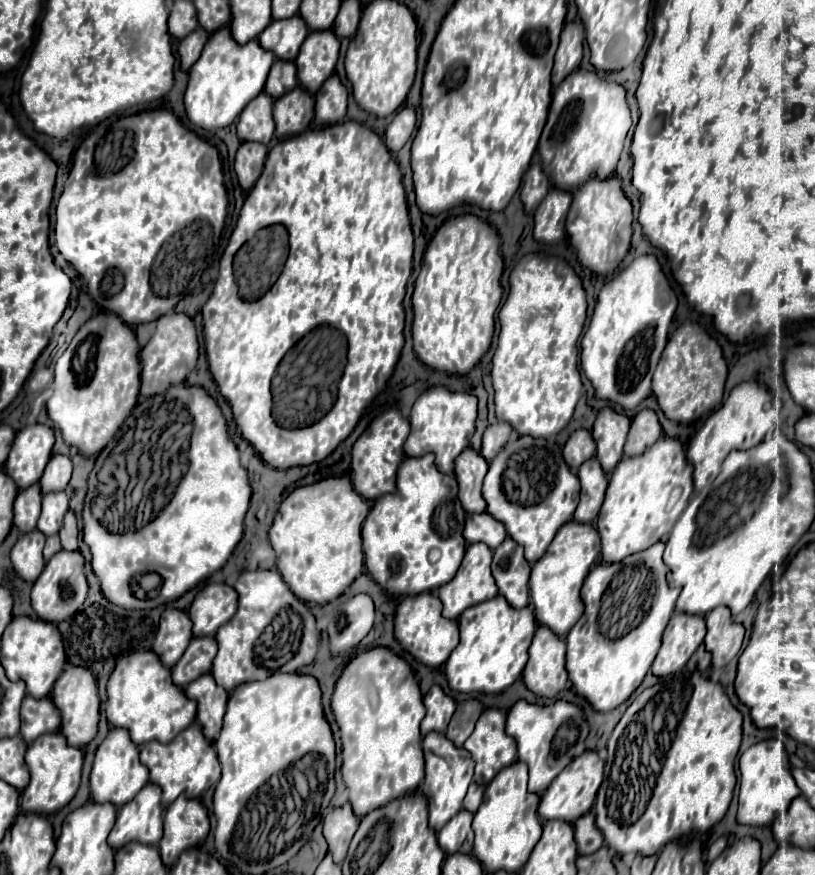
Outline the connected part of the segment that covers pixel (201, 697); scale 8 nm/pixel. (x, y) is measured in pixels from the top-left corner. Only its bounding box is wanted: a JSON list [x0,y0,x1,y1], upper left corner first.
[184,673,228,741]

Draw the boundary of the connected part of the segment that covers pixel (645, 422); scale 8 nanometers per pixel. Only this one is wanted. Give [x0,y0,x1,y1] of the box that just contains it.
[624,409,662,457]

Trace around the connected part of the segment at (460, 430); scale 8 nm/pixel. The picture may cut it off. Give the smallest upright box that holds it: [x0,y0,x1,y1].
[404,385,476,473]

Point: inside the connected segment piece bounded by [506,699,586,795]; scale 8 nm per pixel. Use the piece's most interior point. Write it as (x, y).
(533, 726)

